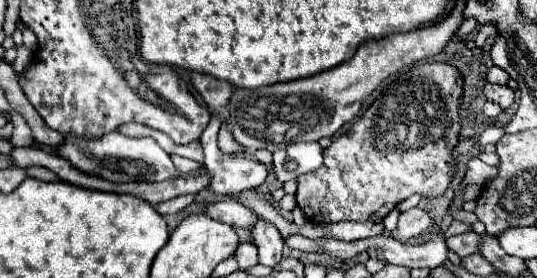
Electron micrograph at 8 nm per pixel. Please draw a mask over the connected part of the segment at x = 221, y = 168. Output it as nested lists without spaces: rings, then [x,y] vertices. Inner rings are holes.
[[[217,115],[211,117],[207,129],[201,135],[205,151],[205,167],[211,173],[211,191],[215,195],[229,195],[249,187],[261,187],[267,179],[267,167],[251,157],[229,157],[217,147],[217,129],[221,121]]]

